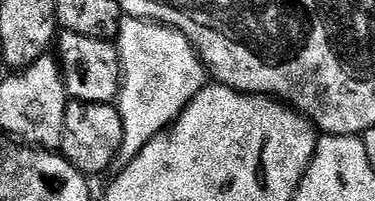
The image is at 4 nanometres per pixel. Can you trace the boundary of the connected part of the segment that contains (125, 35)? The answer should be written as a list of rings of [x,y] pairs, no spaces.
[[[126,16],[121,22],[115,44],[117,54],[121,57],[119,108],[123,119],[123,143],[119,157],[122,162],[127,163],[132,157],[139,155],[139,151],[143,151],[143,147],[151,138],[166,132],[178,115],[189,106],[197,92],[205,88],[207,70],[193,44],[180,31],[156,21],[145,21],[142,17]]]

